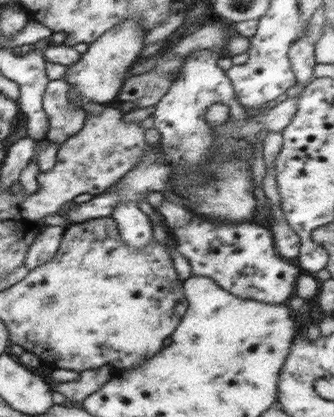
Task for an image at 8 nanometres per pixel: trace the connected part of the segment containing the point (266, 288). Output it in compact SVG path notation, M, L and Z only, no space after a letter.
M164 197L157 207L165 226L170 227L169 233L177 243L176 249L190 262L192 276L212 278L223 290L244 299L254 299L264 303L287 303L295 291L298 277L303 273L297 265L291 265L286 258L280 257L274 245L274 238L267 224L259 222L230 223L230 221L206 221L204 217L196 217L194 213L178 207Z

